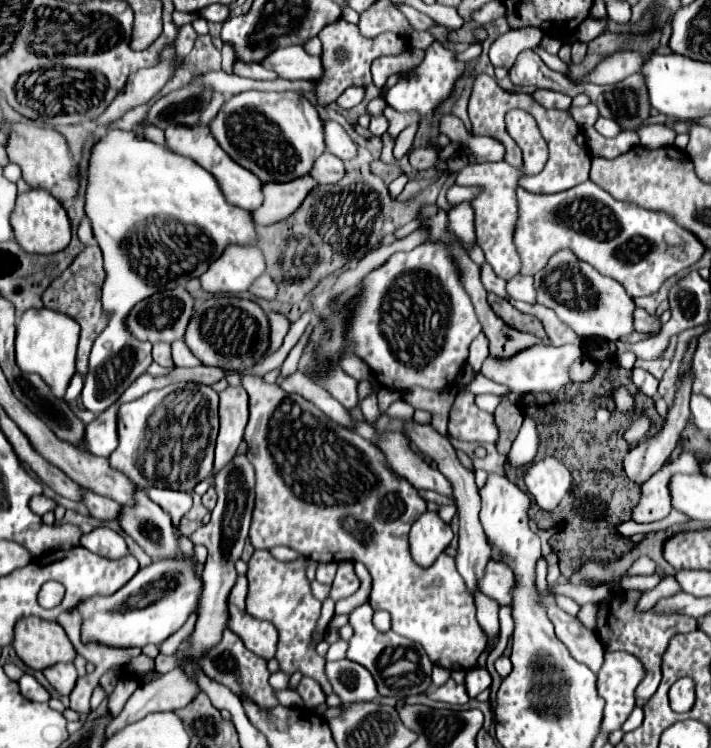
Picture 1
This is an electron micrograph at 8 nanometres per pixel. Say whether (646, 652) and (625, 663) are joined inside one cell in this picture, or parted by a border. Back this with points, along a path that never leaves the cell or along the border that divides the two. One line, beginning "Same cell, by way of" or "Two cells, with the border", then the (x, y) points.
Two cells, with the border (606, 652), (628, 652), (635, 656), (635, 658), (638, 658), (641, 664), (643, 664), (645, 677), (641, 680), (639, 687), (634, 693), (636, 705)

